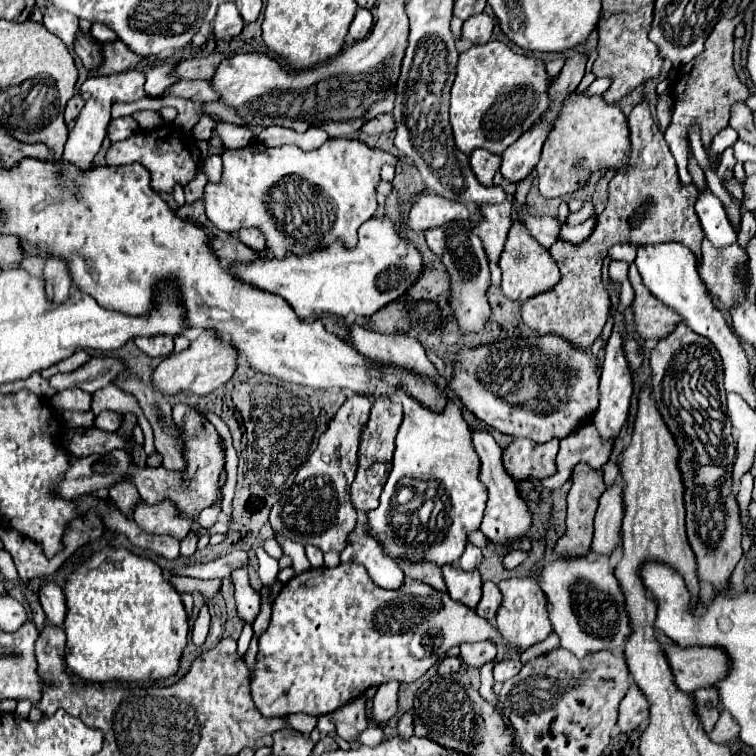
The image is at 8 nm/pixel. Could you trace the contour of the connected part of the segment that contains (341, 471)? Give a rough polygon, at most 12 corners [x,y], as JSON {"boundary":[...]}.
{"boundary":[[350,394],[292,488],[274,532],[342,552],[350,480],[372,396]]}

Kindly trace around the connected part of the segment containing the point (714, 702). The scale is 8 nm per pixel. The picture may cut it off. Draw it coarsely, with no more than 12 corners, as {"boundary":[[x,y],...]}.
{"boundary":[[718,690],[694,692],[704,732],[710,734],[720,716]]}

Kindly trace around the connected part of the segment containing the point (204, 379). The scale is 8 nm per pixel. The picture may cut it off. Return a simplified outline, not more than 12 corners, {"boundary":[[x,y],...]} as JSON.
{"boundary":[[204,330],[152,372],[162,394],[208,396],[236,370],[236,350]]}

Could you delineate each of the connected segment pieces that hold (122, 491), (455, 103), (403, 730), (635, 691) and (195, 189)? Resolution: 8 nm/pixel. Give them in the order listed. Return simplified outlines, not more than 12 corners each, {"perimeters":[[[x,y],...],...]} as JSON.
{"perimeters":[[[130,480],[110,488],[112,502],[128,520],[142,502]],[[492,40],[462,52],[450,124],[502,154],[546,110],[542,60]],[[414,709],[404,712],[398,722],[398,736],[414,735]],[[632,684],[620,702],[618,728],[632,732],[648,716],[648,700]],[[198,172],[184,188],[186,202],[196,202],[204,194],[208,178]]]}

